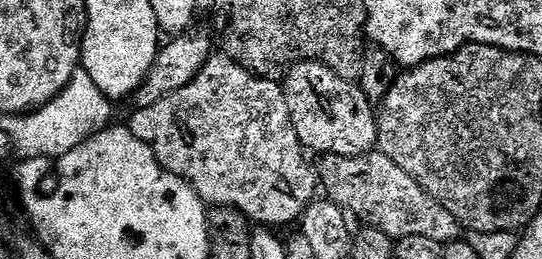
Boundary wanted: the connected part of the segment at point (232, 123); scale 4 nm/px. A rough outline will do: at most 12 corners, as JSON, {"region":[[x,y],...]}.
{"region":[[212,55],[131,133],[212,209],[296,223],[317,172],[282,83]]}

